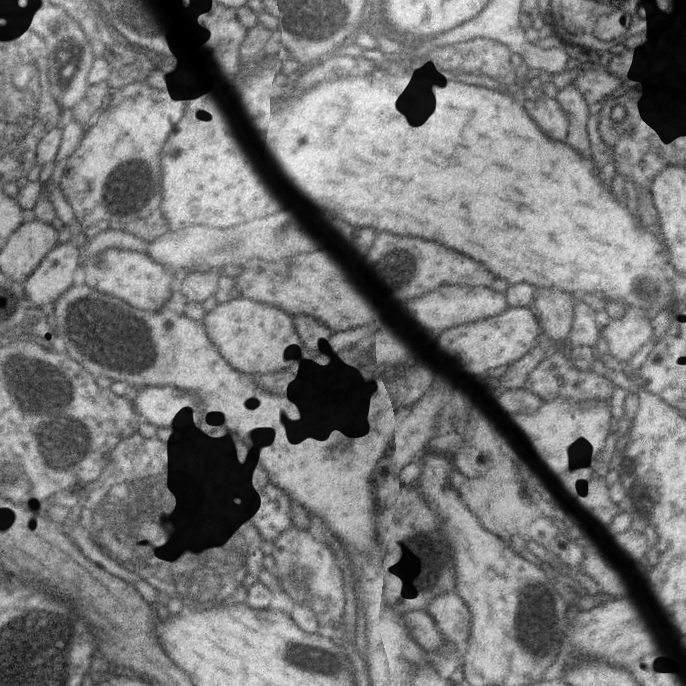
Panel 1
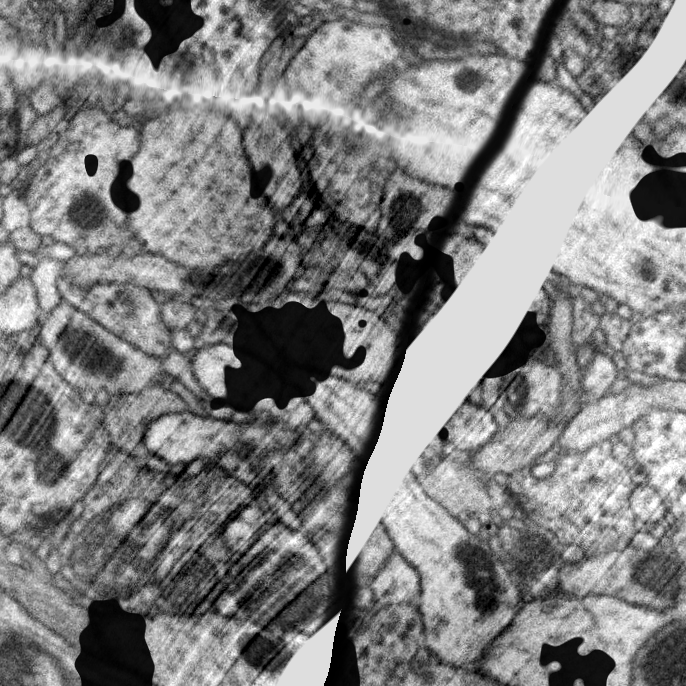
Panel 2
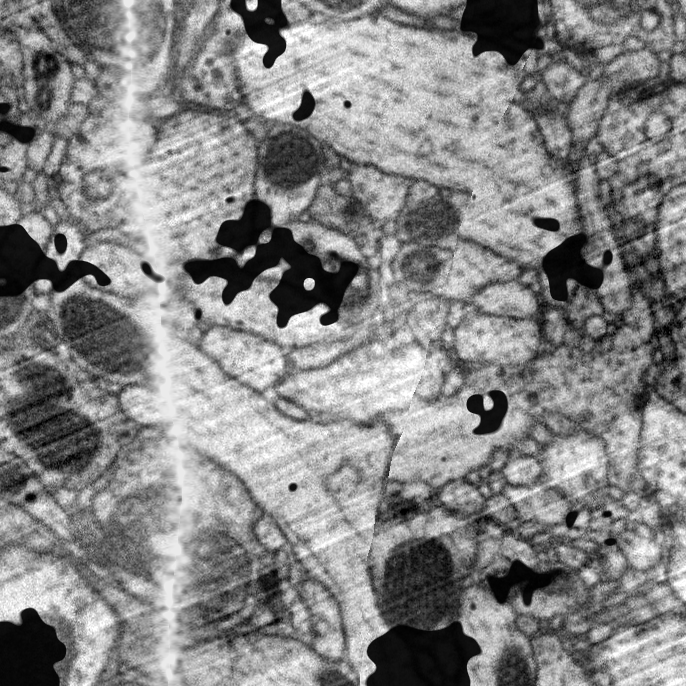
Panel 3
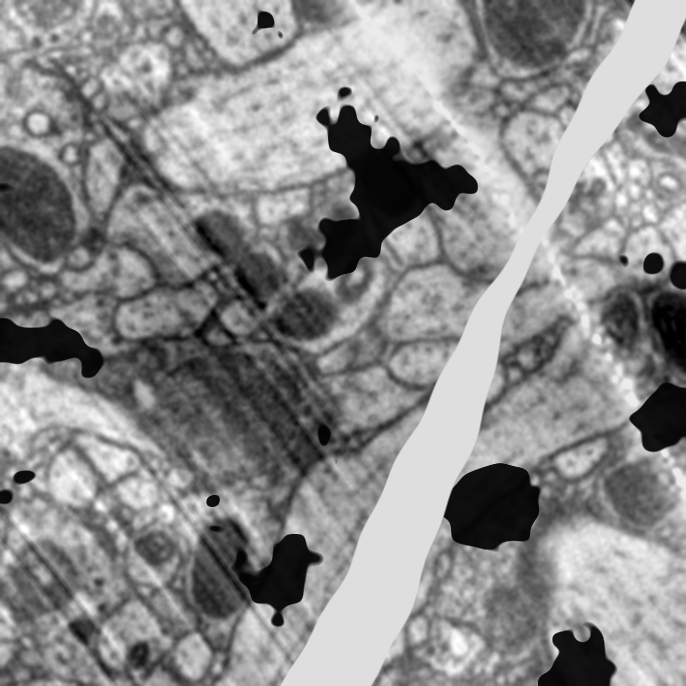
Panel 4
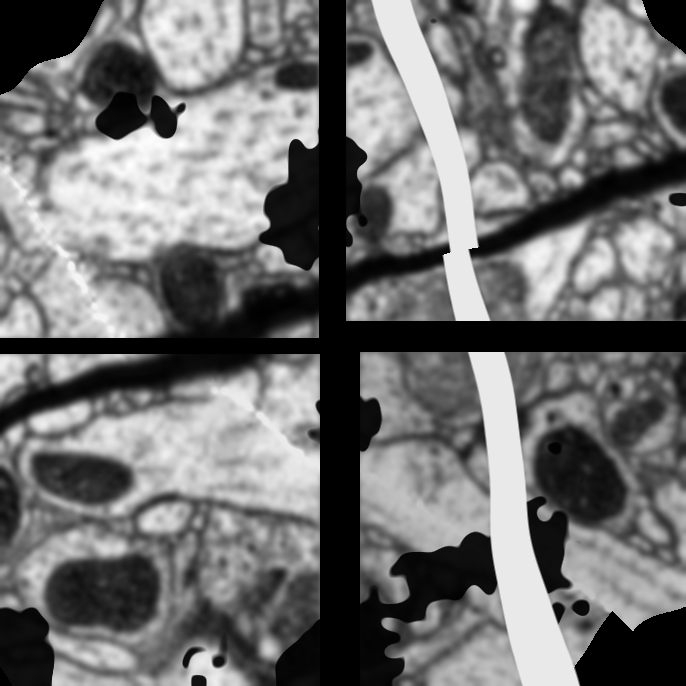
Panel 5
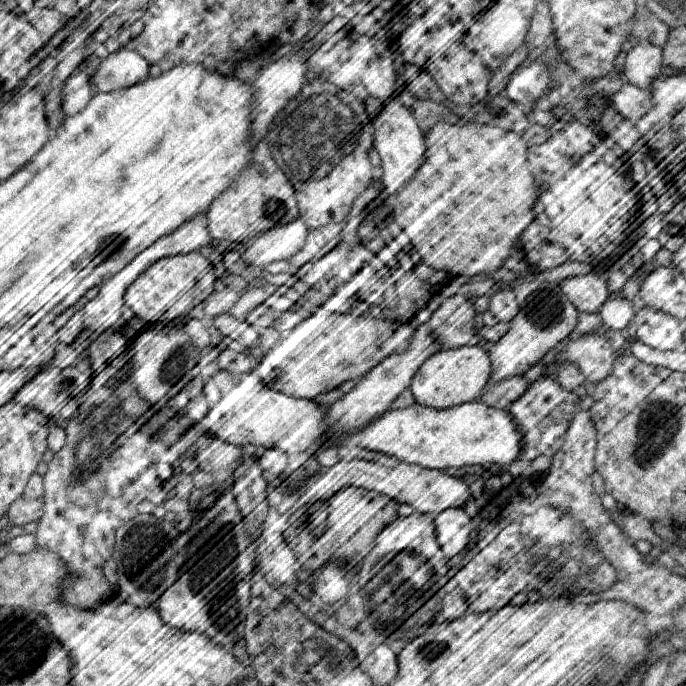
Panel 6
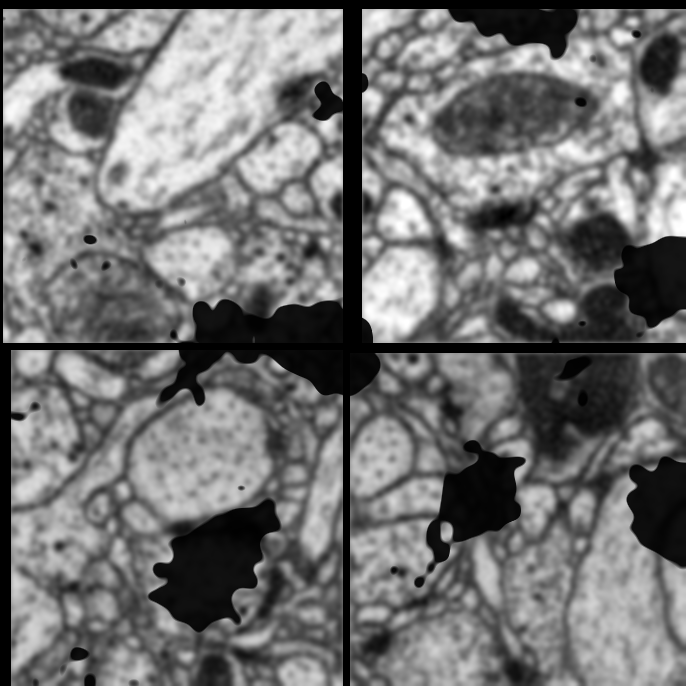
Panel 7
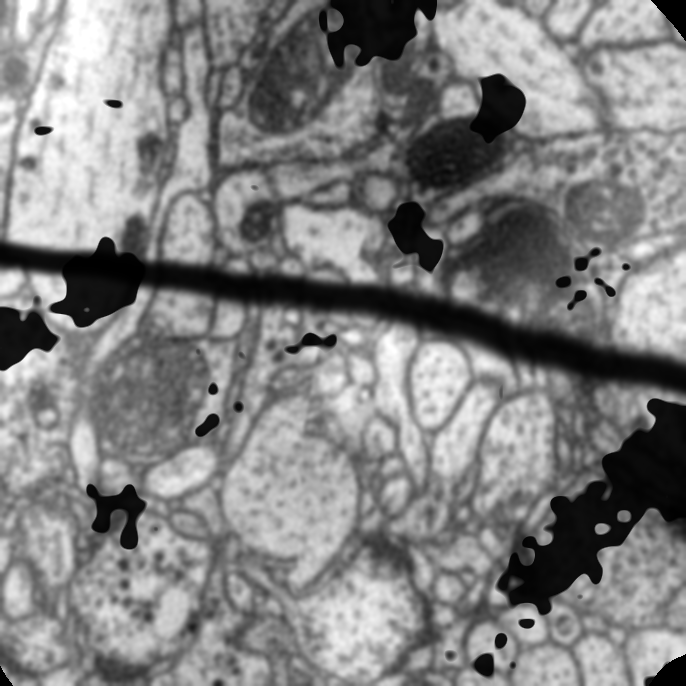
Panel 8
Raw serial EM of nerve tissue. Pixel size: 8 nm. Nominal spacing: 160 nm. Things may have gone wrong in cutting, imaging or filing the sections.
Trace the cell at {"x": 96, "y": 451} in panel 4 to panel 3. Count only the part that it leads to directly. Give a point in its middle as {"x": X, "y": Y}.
{"x": 522, "y": 472}

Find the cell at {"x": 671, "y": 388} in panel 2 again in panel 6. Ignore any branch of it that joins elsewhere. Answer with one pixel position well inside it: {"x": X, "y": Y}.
{"x": 46, "y": 393}

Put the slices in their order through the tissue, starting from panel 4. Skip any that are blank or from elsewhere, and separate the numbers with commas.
4, 5, 3, 1, 2, 6, 8, 7

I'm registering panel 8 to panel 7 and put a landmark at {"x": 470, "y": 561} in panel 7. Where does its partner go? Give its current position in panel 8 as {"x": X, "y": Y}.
{"x": 568, "y": 415}

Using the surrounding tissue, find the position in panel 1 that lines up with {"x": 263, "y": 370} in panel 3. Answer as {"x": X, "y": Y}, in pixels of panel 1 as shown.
{"x": 278, "y": 346}

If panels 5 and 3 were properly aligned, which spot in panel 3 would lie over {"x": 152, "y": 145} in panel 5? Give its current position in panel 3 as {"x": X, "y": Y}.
{"x": 337, "y": 49}

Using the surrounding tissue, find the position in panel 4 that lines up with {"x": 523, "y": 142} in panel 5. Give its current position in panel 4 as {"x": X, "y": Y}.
{"x": 86, "y": 243}

